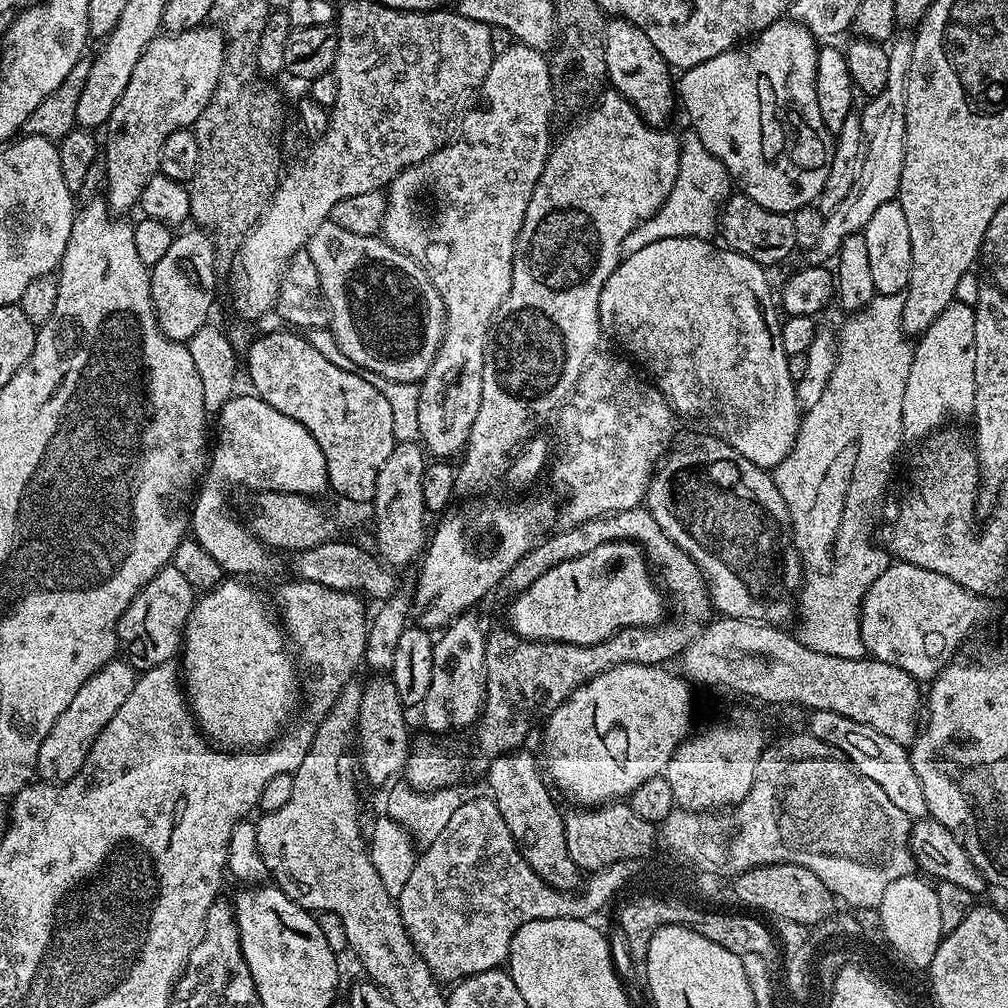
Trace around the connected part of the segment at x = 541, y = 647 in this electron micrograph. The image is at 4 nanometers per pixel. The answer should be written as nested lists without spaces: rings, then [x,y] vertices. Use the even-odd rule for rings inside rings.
[[[647,507],[599,516],[581,524],[563,527],[560,531],[562,532],[556,533],[549,540],[541,539],[525,556],[518,558],[518,562],[514,562],[510,574],[506,574],[504,579],[503,591],[519,594],[527,590],[535,580],[542,578],[542,574],[570,558],[590,554],[590,550],[595,550],[606,542],[631,540],[643,547],[644,555],[654,569],[659,583],[666,589],[671,603],[672,600],[676,603],[676,613],[672,620],[665,619],[650,628],[621,628],[607,640],[597,644],[556,644],[552,640],[523,640],[507,627],[500,628],[497,632],[489,631],[484,655],[486,699],[484,711],[474,725],[476,744],[488,758],[517,751],[536,723],[539,725],[547,721],[571,692],[578,690],[578,686],[593,680],[598,674],[619,664],[664,666],[669,663],[667,660],[675,661],[714,616],[708,585],[704,575],[700,573],[700,567],[692,561],[690,554],[683,552],[664,533]]]

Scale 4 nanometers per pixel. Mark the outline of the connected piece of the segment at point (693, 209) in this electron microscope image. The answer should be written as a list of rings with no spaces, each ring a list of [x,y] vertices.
[[[691,130],[680,136],[680,161],[678,162],[678,178],[674,178],[674,186],[664,203],[649,220],[642,221],[624,240],[624,252],[642,250],[642,246],[650,246],[650,242],[658,242],[662,238],[678,238],[679,236],[711,237],[717,231],[722,205],[730,195],[734,181],[728,175],[726,166],[702,146],[702,138]]]

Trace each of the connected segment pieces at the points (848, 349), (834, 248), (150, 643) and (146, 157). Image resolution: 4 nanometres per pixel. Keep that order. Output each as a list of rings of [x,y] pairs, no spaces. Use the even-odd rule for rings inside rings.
[[[904,293],[896,295],[876,295],[874,299],[864,308],[863,311],[853,313],[837,331],[836,360],[834,371],[830,374],[830,381],[826,384],[825,393],[819,398],[817,405],[812,406],[803,413],[800,421],[800,429],[796,435],[794,446],[790,454],[778,465],[771,469],[770,475],[775,484],[779,484],[780,491],[790,494],[790,507],[792,510],[792,537],[796,540],[796,549],[800,555],[800,561],[804,563],[804,575],[798,593],[799,607],[804,607],[804,616],[808,621],[804,624],[804,629],[798,632],[798,638],[810,650],[830,654],[834,658],[850,658],[851,660],[863,660],[866,653],[862,634],[860,633],[860,604],[864,600],[865,594],[874,586],[874,580],[886,570],[890,563],[890,557],[883,547],[874,539],[874,528],[872,532],[872,511],[876,508],[876,500],[884,496],[884,487],[888,484],[888,479],[892,476],[892,466],[894,456],[900,446],[904,444],[902,430],[902,405],[906,392],[906,381],[909,378],[910,366],[913,362],[913,345],[907,338],[905,326],[902,321],[905,306]]]
[[[897,35],[887,45],[890,68],[886,86],[876,96],[867,101],[864,112],[859,113],[862,134],[866,141],[864,158],[860,162],[860,173],[850,186],[850,194],[838,202],[834,211],[824,217],[822,235],[818,237],[815,255],[835,257],[842,242],[855,232],[863,233],[870,218],[880,206],[895,201],[900,195],[902,166],[904,165],[904,139],[906,138],[906,102],[904,101],[904,81],[908,78],[908,67],[912,57],[913,37]]]
[[[171,566],[158,570],[150,582],[130,602],[116,627],[116,643],[123,659],[140,672],[159,664],[167,664],[172,655],[179,653],[184,638],[184,628],[198,599],[197,589],[186,582],[181,572]]]
[[[215,26],[156,36],[142,50],[126,91],[118,98],[102,136],[102,159],[106,166],[106,199],[116,214],[128,214],[140,203],[146,182],[160,171],[162,146],[174,130],[191,129],[212,100],[224,65],[225,39]]]

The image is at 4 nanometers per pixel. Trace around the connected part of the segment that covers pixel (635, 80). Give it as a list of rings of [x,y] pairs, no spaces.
[[[612,18],[604,25],[604,49],[606,50],[607,83],[622,98],[626,98],[638,110],[641,118],[652,128],[664,128],[678,102],[674,76],[670,65],[654,50],[654,42],[628,20]]]

